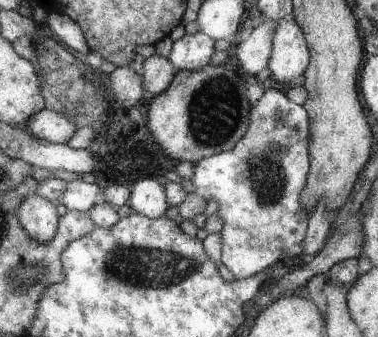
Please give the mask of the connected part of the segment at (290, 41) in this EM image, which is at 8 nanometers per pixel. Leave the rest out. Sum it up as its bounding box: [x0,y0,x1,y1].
[268,20,310,84]

